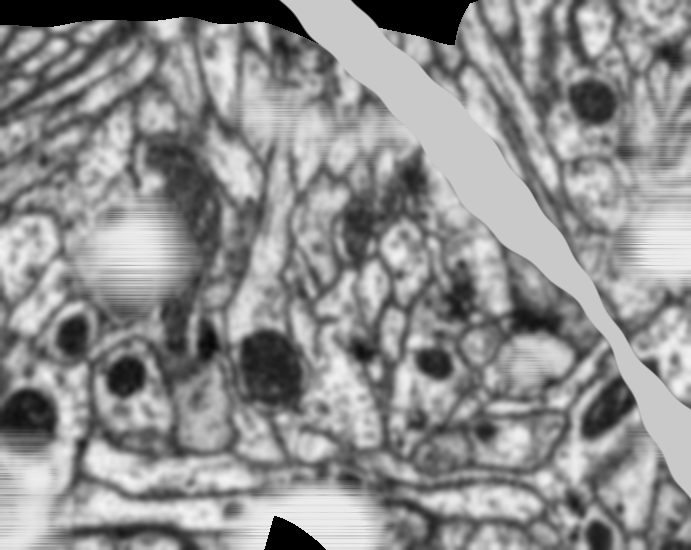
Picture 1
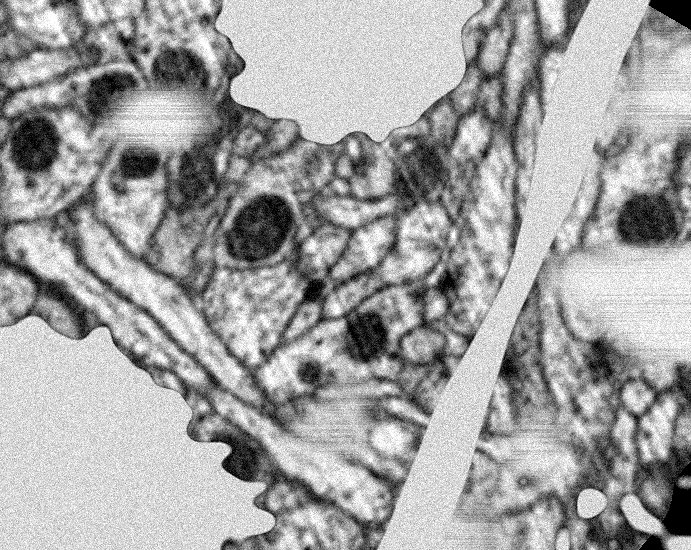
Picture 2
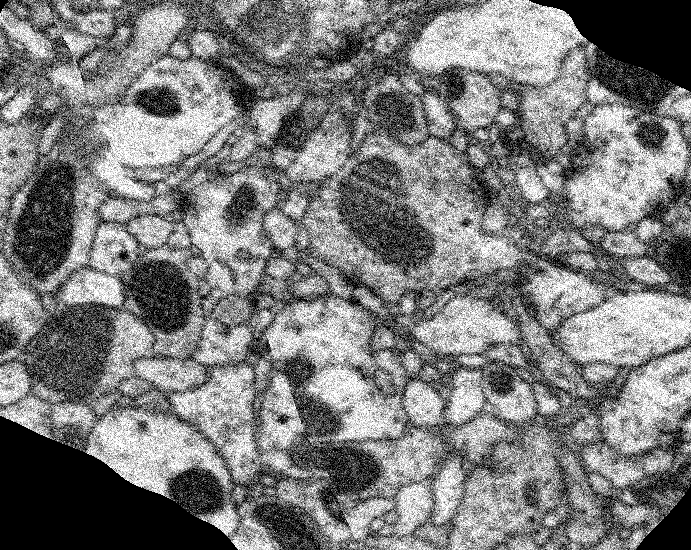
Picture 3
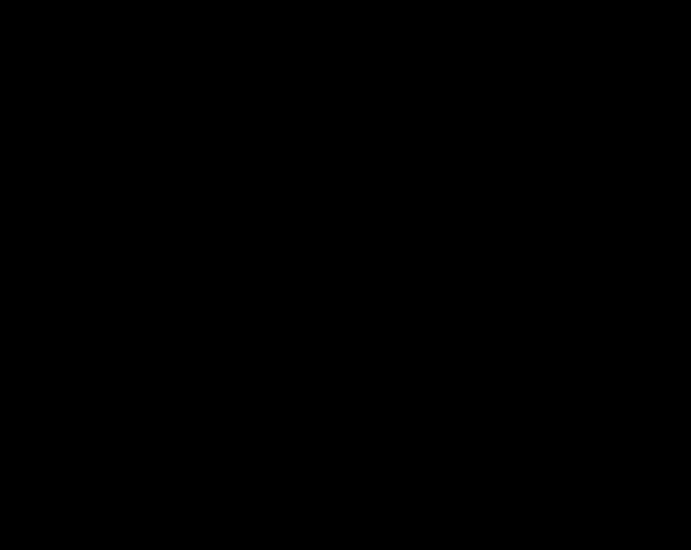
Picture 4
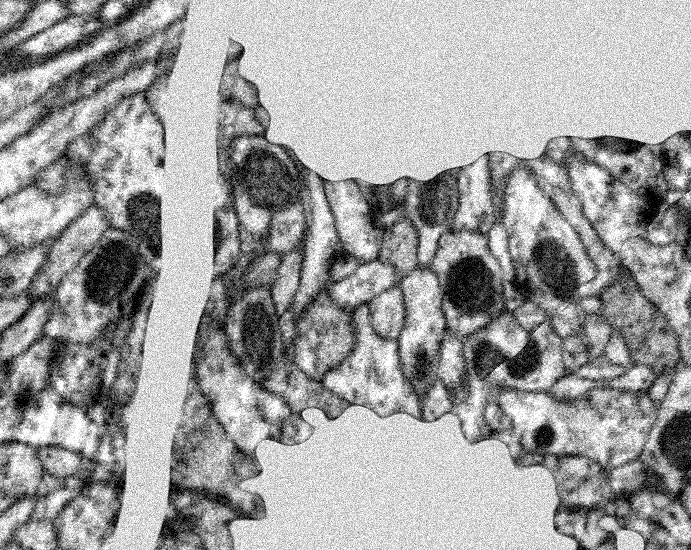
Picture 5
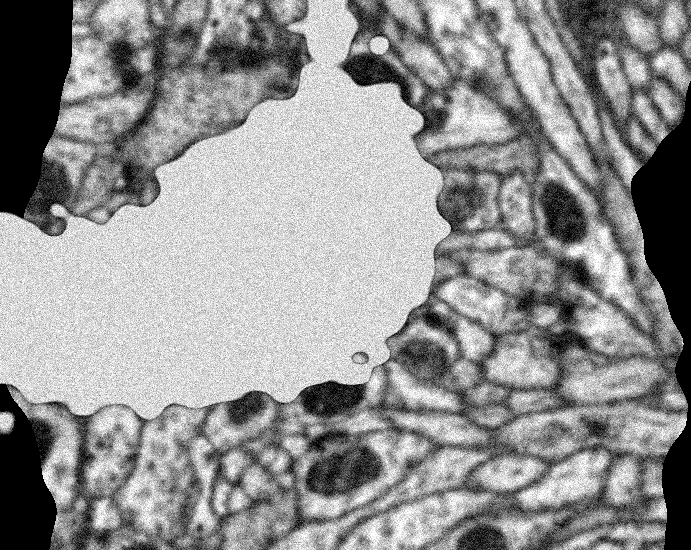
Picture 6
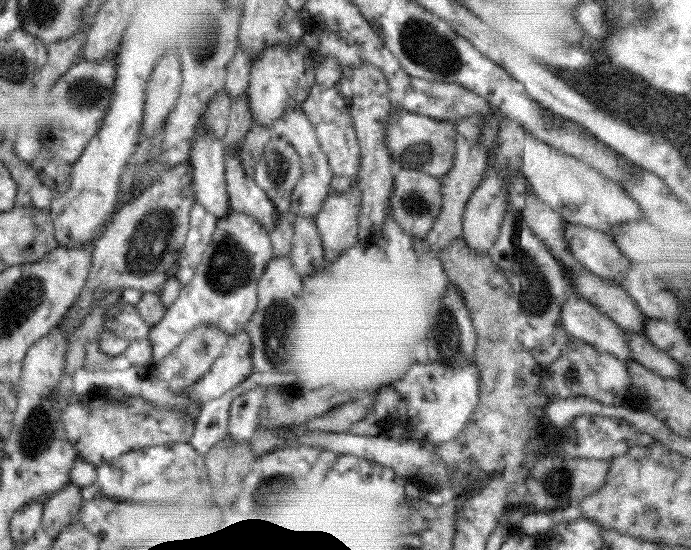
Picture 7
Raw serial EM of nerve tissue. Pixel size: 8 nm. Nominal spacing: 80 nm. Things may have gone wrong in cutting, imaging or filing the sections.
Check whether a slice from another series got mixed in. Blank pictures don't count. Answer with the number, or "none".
3

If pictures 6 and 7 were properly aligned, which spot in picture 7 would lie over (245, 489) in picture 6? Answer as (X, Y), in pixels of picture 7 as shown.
(124, 333)

